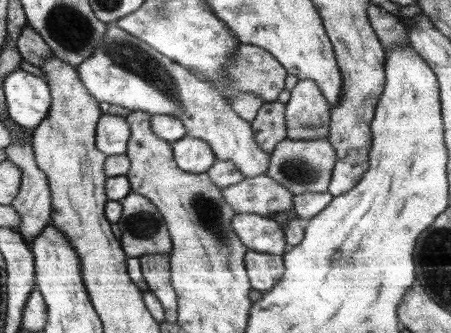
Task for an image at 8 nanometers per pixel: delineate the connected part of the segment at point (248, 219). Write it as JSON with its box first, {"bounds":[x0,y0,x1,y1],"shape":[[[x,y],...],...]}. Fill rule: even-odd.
{"bounds":[232,213,284,255],"shape":[[[236,213],[232,218],[232,231],[244,246],[258,252],[284,255],[284,231],[274,220],[258,214]]]}

